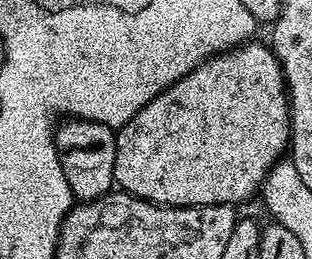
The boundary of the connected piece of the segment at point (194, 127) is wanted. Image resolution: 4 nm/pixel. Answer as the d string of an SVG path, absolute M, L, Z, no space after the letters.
M254 42L211 55L195 71L152 97L132 121L117 128L114 181L121 190L163 207L239 205L259 194L266 176L292 142L292 124L282 65L267 44Z

